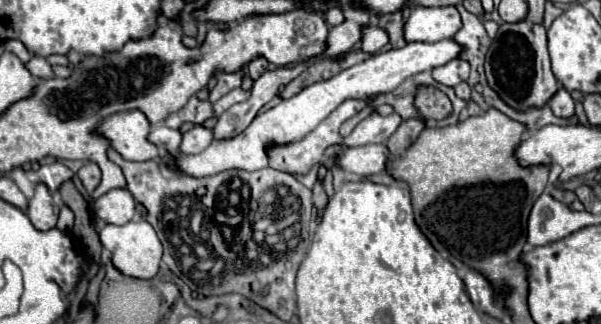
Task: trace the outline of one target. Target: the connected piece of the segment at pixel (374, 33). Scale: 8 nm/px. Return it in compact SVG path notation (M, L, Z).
M372 25L364 27L364 31L362 31L362 49L366 53L376 53L376 49L382 49L386 45L386 41L388 41L388 33L384 29L372 27Z

